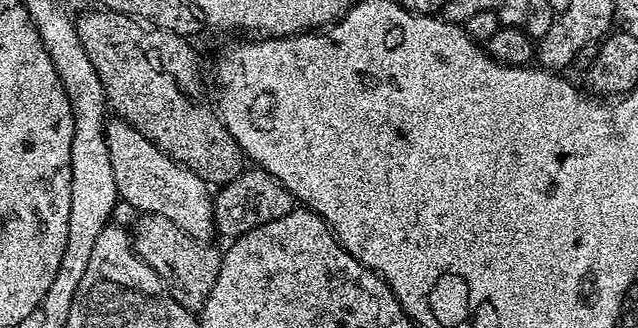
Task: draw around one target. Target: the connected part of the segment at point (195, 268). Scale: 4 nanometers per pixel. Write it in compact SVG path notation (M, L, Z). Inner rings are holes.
M142 214L132 227L132 241L134 251L153 268L156 276L160 276L176 304L195 312L201 311L208 300L208 292L212 292L212 284L216 284L223 251L210 246L214 244L209 241L197 242L188 236L188 232L180 232L172 220L159 214Z

